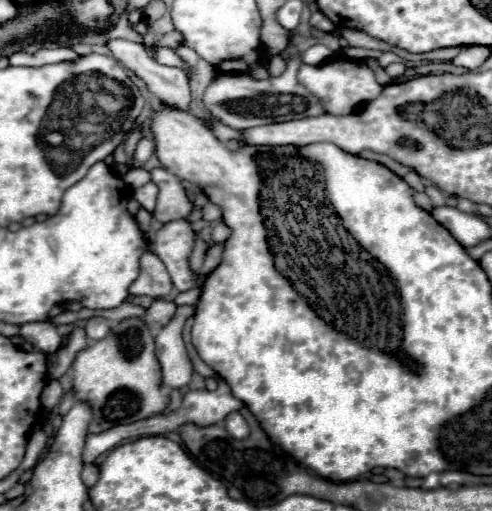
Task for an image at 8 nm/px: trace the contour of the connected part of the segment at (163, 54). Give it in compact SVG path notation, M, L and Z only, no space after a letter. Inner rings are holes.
M160 48L156 54L154 54L154 58L160 62L160 64L166 64L166 66L176 66L176 68L182 68L184 72L188 72L188 68L186 68L186 64L170 50L170 48Z

